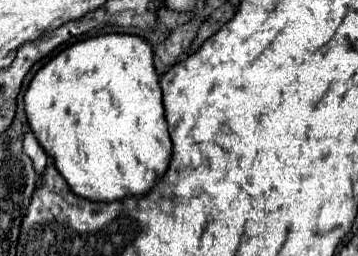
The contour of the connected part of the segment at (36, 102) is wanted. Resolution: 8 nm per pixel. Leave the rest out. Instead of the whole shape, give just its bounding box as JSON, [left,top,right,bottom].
[24,33,172,201]

